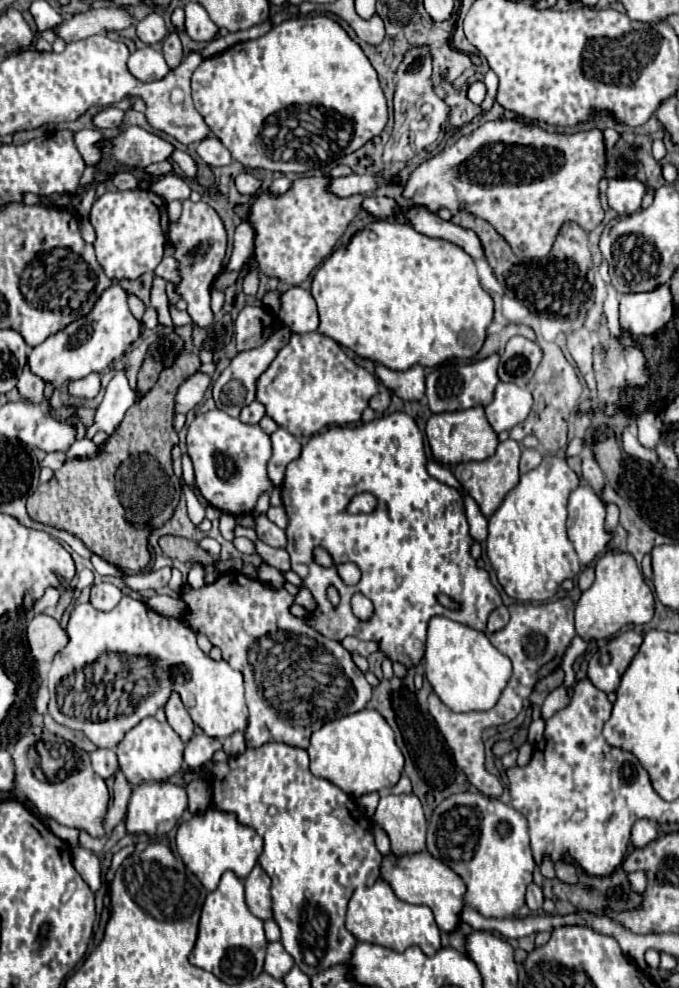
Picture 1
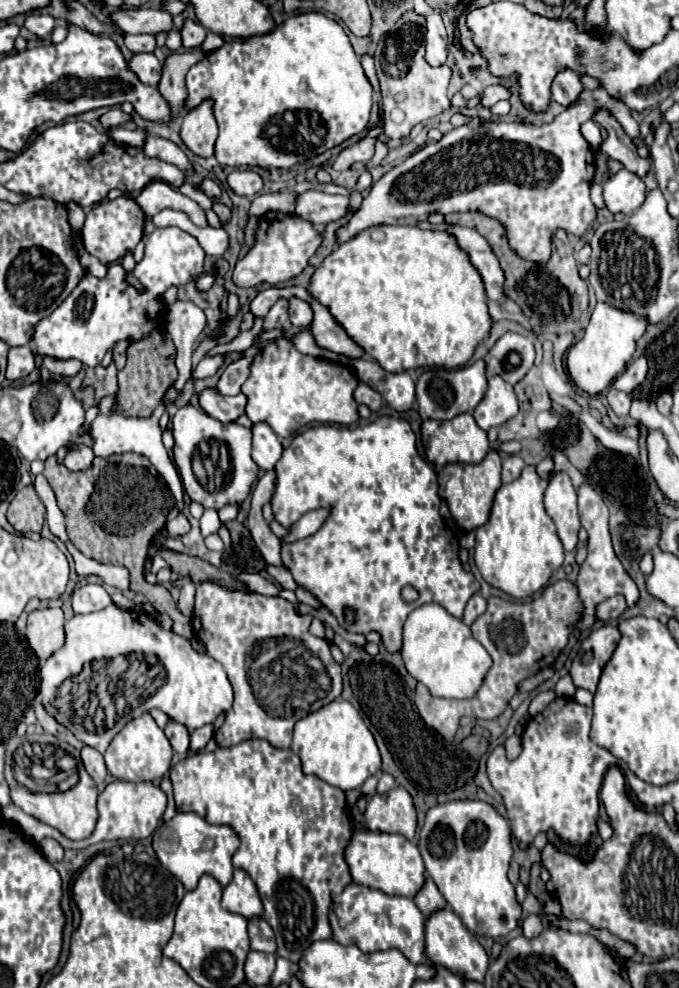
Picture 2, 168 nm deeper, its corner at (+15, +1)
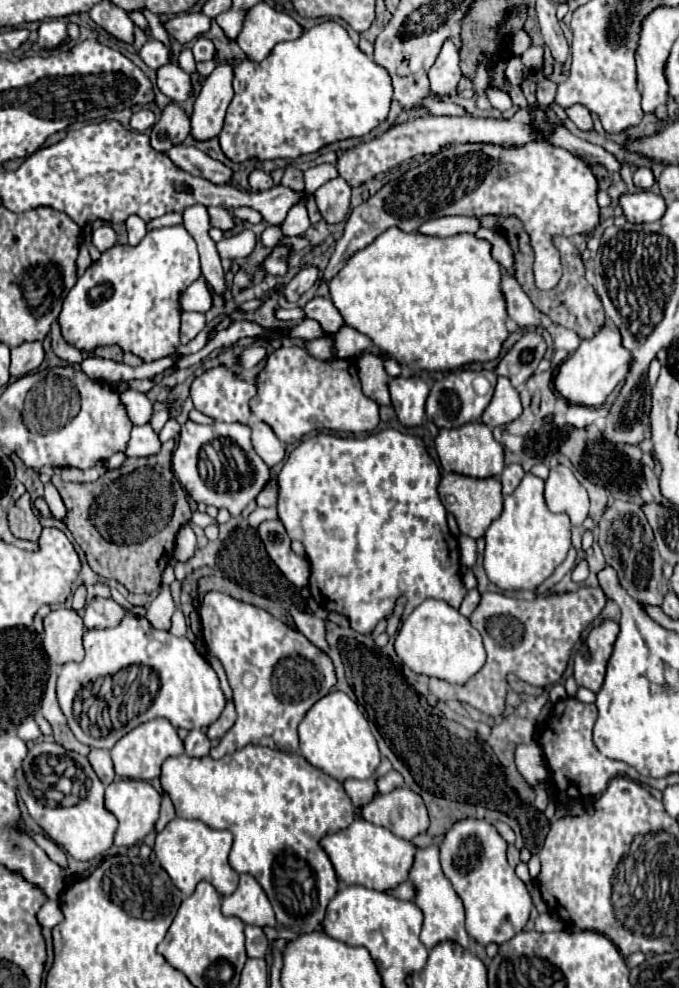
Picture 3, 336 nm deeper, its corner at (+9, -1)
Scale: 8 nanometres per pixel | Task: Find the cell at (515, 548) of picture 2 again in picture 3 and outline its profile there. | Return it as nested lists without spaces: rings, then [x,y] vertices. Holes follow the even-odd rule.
[[[526,473],[520,485],[508,497],[504,497],[502,515],[485,533],[483,567],[488,579],[500,589],[532,591],[566,559],[570,549],[570,527],[572,523],[568,515],[556,515],[546,507],[544,481]]]

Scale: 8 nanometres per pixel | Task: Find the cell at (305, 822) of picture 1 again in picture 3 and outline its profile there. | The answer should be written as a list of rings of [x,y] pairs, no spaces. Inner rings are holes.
[[[248,745],[232,755],[224,755],[222,759],[212,759],[212,757],[202,757],[202,759],[196,759],[196,757],[188,757],[188,755],[178,755],[178,757],[170,757],[162,763],[162,773],[160,773],[160,785],[164,789],[164,793],[172,799],[174,803],[174,809],[176,809],[176,817],[184,817],[184,819],[198,819],[202,821],[204,825],[212,827],[212,829],[228,829],[232,835],[234,835],[234,843],[232,843],[232,849],[230,849],[230,867],[238,873],[250,873],[254,879],[258,879],[258,883],[262,885],[262,889],[266,891],[272,907],[274,907],[274,913],[276,913],[276,919],[280,925],[296,931],[298,935],[306,933],[306,931],[322,931],[322,917],[324,917],[324,911],[326,911],[326,905],[330,903],[330,899],[336,895],[338,891],[338,879],[336,879],[336,873],[334,873],[334,867],[328,859],[328,855],[324,853],[324,849],[320,847],[320,839],[328,833],[336,833],[336,831],[342,831],[346,829],[352,821],[354,821],[354,805],[350,801],[350,797],[346,795],[344,787],[340,781],[332,779],[330,775],[322,773],[320,769],[312,767],[300,753],[284,753],[284,751],[274,751],[270,747],[260,747],[260,745]]]

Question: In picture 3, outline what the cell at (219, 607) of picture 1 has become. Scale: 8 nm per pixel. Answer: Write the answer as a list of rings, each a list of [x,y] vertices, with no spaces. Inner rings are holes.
[[[216,591],[206,593],[198,613],[208,653],[220,659],[238,711],[234,727],[210,755],[220,759],[246,745],[264,745],[284,753],[298,753],[296,727],[300,719],[322,695],[330,693],[336,683],[330,657],[268,611],[236,601],[230,595]]]

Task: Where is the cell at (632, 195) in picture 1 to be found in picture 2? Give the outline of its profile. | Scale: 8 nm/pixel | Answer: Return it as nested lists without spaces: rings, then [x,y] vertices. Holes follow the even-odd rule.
[[[622,169],[616,175],[612,175],[602,189],[604,189],[602,193],[604,193],[606,209],[612,213],[630,215],[644,203],[646,197],[644,181],[628,169]]]

